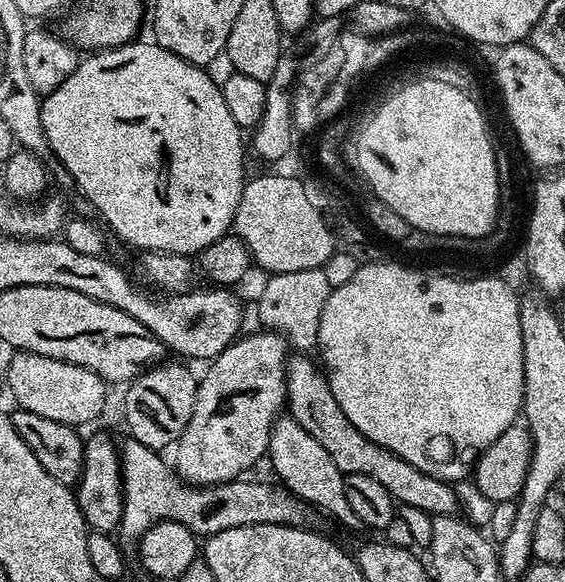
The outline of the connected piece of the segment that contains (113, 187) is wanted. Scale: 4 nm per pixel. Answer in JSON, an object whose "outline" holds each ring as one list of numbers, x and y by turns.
{"outline":[[134,39,129,42,128,45,116,45,114,49,103,49,94,52,92,55,78,64,77,69,71,75,67,75,67,79,63,83,59,83,59,87,55,87,55,91,44,94,41,103,41,114,43,115,43,131,47,135,47,143,49,144,49,152,55,158,58,157,60,168,65,169,69,172,72,184,78,185,81,188,80,196,84,200,92,203,95,210,95,217,98,222,104,223,110,230,114,229,123,240,129,245,134,245,137,251,148,251,150,253,184,253,186,255,197,255,200,254,201,250,211,247,211,243,215,243,219,238,226,236,233,229,233,220,235,219,235,211,239,207,239,199,241,198,241,192,245,190,245,183,247,180,247,174,245,174,245,149,247,153,247,145,241,142,243,137,243,130,241,130,235,123,235,119,231,119,231,111,227,111,227,102,223,100,221,94,221,86,215,80,212,81,208,77,206,70,200,65,192,65,184,61,179,55,175,55,171,51,167,51,162,45,156,43,150,43,141,41,142,39]]}

